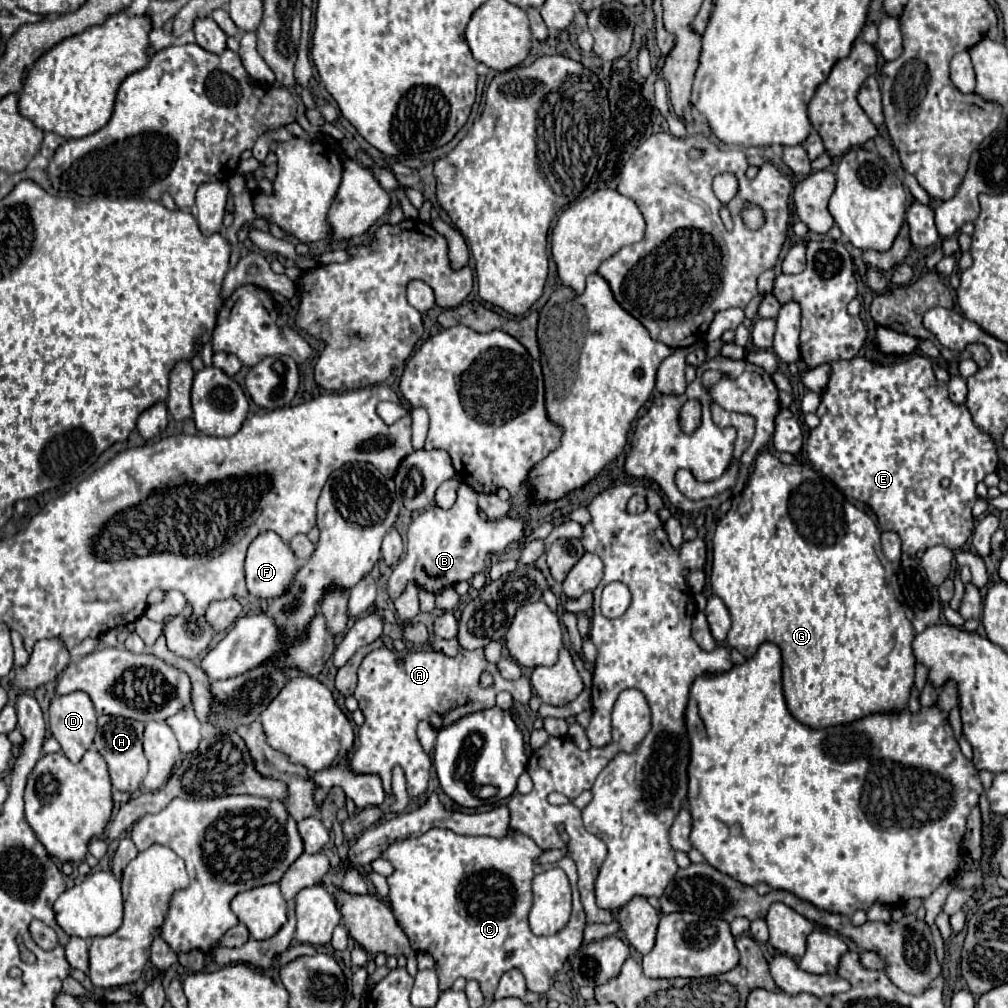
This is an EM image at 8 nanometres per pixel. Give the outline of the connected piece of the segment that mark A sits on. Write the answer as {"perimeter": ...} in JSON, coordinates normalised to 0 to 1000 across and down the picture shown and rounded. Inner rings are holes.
{"perimeter":[[[385,643],[367,647],[355,663],[355,681],[351,692],[363,710],[363,718],[355,726],[355,744],[347,752],[347,762],[353,768],[375,768],[383,788],[389,788],[389,762],[397,760],[403,768],[407,794],[413,796],[425,782],[427,774],[427,752],[419,744],[413,722],[415,716],[425,716],[431,724],[448,720],[456,712],[490,702],[494,685],[504,685],[512,696],[524,698],[528,685],[524,673],[502,675],[496,671],[492,659],[480,653],[480,643],[456,645],[450,653],[431,647],[417,645],[395,649]],[[484,665],[490,671],[490,681],[476,683],[474,673]]]}

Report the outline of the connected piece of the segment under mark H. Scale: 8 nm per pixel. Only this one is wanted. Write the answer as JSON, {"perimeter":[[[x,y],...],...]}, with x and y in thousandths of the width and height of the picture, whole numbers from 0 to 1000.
{"perimeter":[[[99,710],[97,712],[97,726],[93,732],[93,740],[97,742],[97,746],[103,750],[107,758],[111,780],[119,786],[133,788],[139,782],[147,766],[147,756],[141,746],[141,726],[143,726],[143,718],[131,712],[123,712],[123,710]]]}

